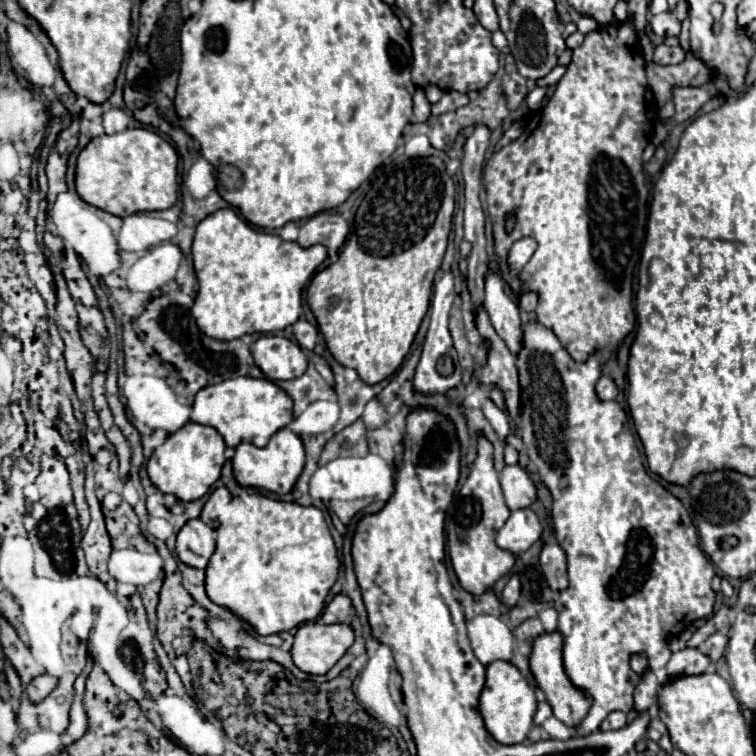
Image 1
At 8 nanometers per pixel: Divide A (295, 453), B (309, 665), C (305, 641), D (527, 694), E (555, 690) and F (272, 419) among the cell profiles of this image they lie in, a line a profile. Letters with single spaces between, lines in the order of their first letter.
A
B C
D
E
F

